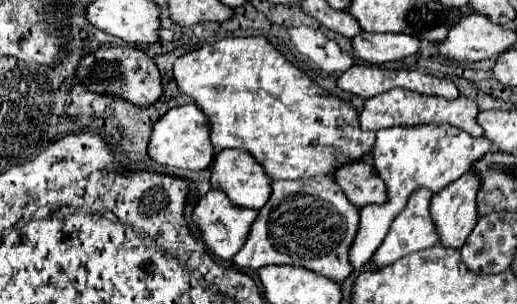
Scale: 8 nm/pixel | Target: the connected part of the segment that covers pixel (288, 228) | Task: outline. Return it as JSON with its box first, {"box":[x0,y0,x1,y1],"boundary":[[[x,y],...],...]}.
{"box":[233,175,359,281],"boundary":[[[331,175],[297,181],[273,181],[273,193],[253,223],[243,249],[233,257],[241,269],[265,265],[299,265],[333,281],[343,281],[351,271],[349,247],[359,229],[359,209],[349,203]]]}

